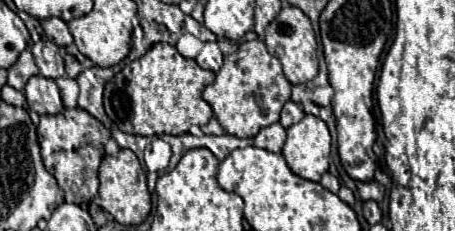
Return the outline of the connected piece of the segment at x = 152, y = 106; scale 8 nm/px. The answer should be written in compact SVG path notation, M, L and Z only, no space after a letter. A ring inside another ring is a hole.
M156 43L140 59L126 65L104 89L104 109L110 119L120 119L126 133L136 135L182 135L192 125L206 125L212 117L210 105L202 99L206 85L214 81L214 73L202 69L194 59L182 57L176 47Z

